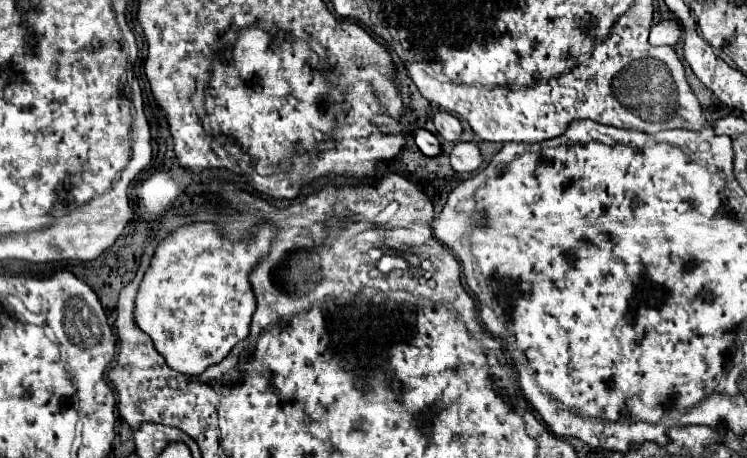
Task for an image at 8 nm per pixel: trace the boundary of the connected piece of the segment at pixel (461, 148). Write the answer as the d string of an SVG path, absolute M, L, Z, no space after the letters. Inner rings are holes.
M456 142L452 152L450 152L450 166L456 172L464 172L470 174L474 170L478 170L482 164L482 156L476 144L472 142Z

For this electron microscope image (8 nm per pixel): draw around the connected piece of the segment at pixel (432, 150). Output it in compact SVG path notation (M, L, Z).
M424 128L414 130L414 140L416 140L416 144L418 144L418 148L422 150L424 156L434 158L434 156L440 156L442 154L442 148L440 148L438 138L434 134L430 134L428 130L424 130Z

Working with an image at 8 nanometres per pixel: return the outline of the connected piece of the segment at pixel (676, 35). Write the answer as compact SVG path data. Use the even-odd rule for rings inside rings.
M666 20L666 22L660 22L652 28L650 44L652 46L676 46L680 40L680 34L682 34L682 30L680 30L678 22Z

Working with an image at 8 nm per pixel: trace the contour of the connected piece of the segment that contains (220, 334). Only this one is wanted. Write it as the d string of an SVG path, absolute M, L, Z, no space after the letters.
M196 222L178 228L158 246L152 264L140 284L134 316L138 326L152 338L156 350L164 356L170 368L188 376L202 374L208 366L222 362L228 356L228 352L248 336L250 320L256 308L248 274L252 272L256 262L268 254L272 238L274 238L274 230L268 224L260 224L254 230L250 242L234 244L220 238L214 224Z

